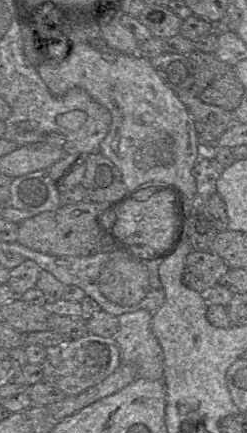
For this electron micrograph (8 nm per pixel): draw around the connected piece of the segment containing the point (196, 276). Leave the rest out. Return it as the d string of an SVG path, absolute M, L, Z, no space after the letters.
M191 250L185 259L182 283L205 295L229 269L227 263L212 251Z

